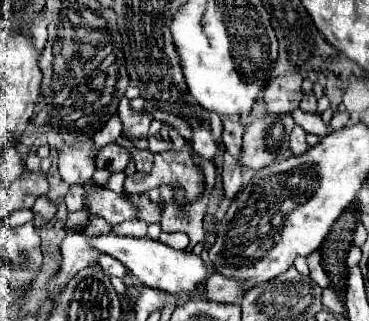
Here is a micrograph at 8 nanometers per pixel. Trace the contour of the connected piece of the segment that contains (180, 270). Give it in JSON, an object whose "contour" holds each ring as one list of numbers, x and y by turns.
{"contour":[[111,231,111,233,93,237,91,247,121,261,143,285,161,289,165,293,183,293,183,295,191,293,207,277,207,267,201,261,201,257,197,257,195,253,171,249,165,243,153,241,149,237,125,237,125,235,117,235,115,231]]}

